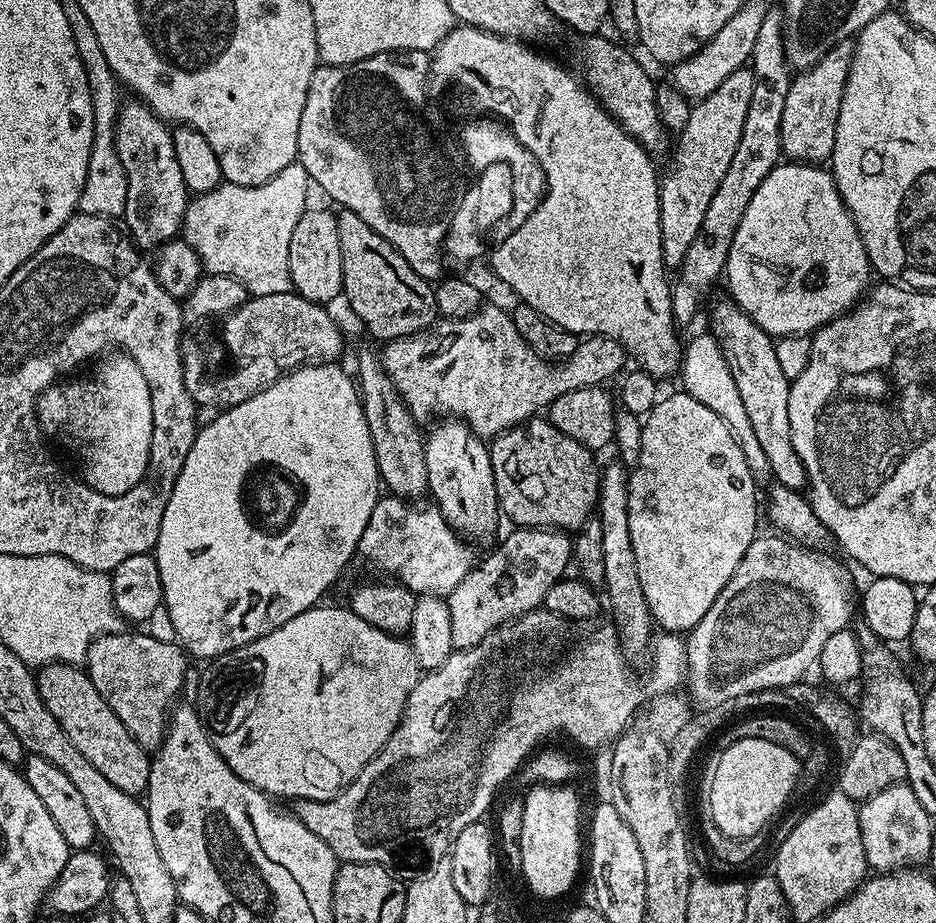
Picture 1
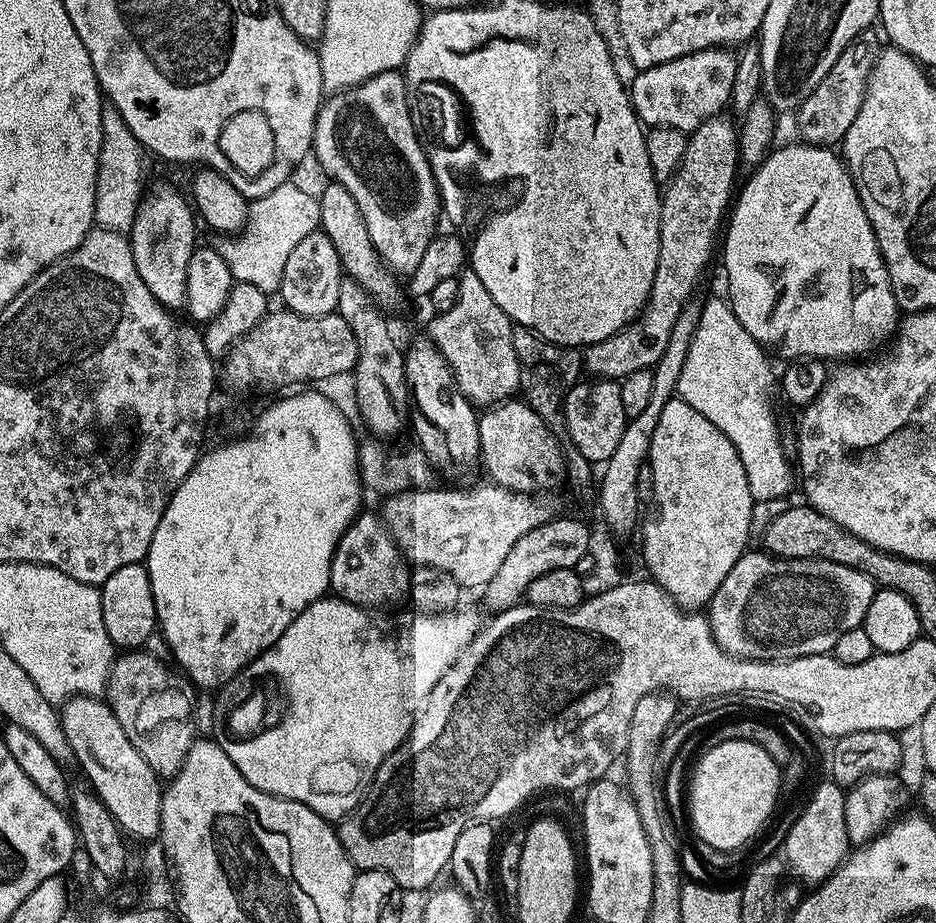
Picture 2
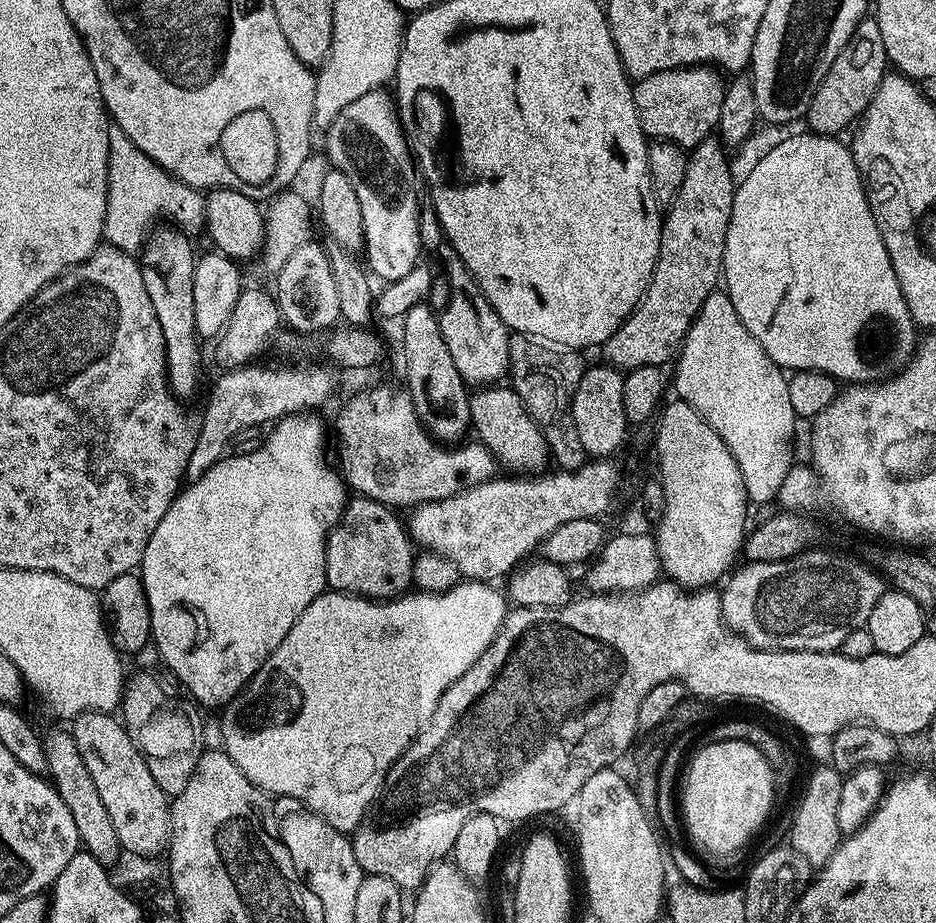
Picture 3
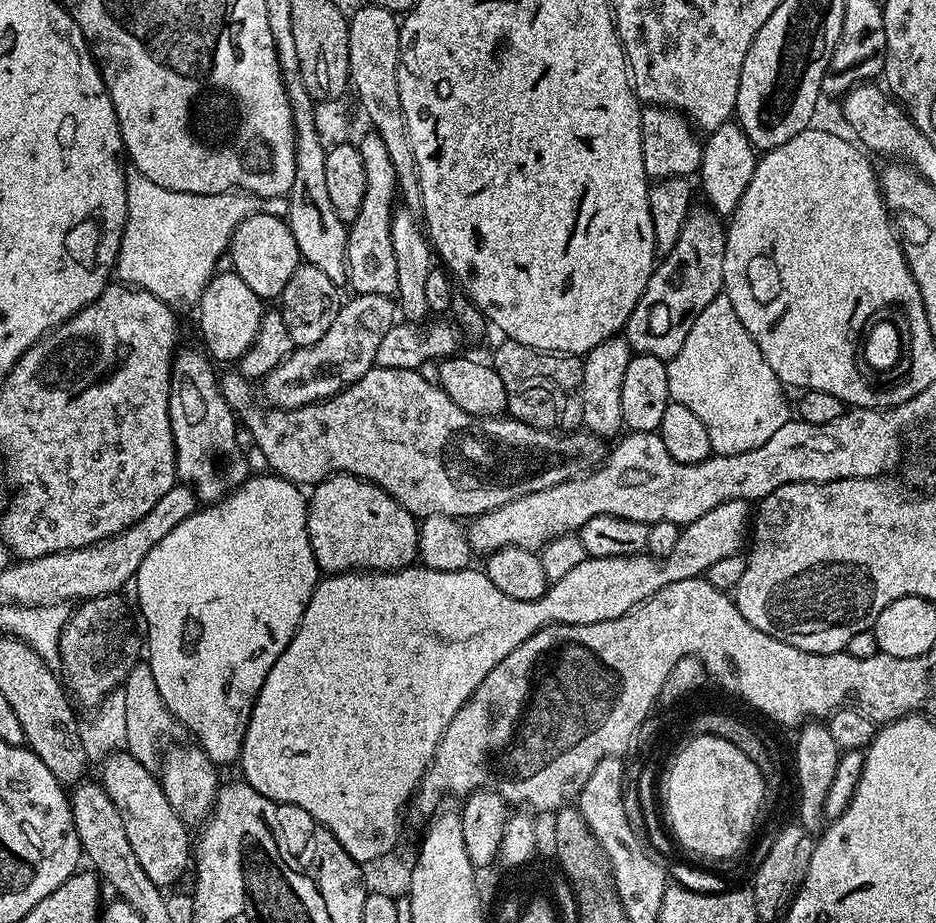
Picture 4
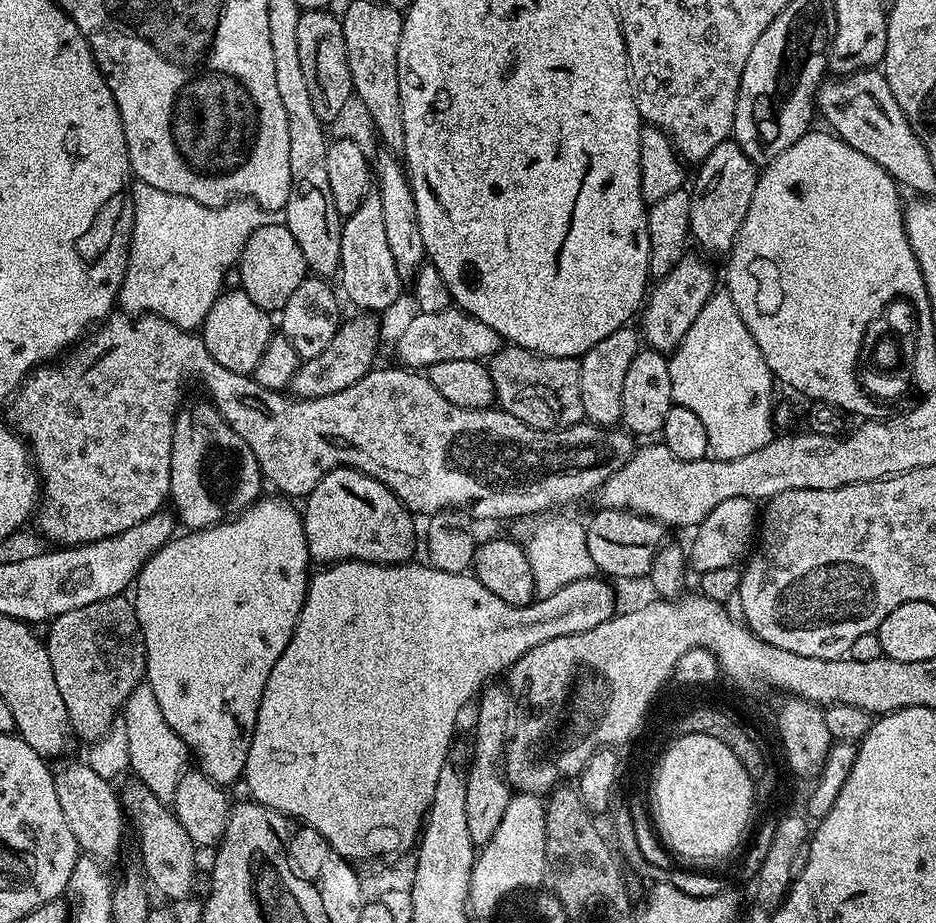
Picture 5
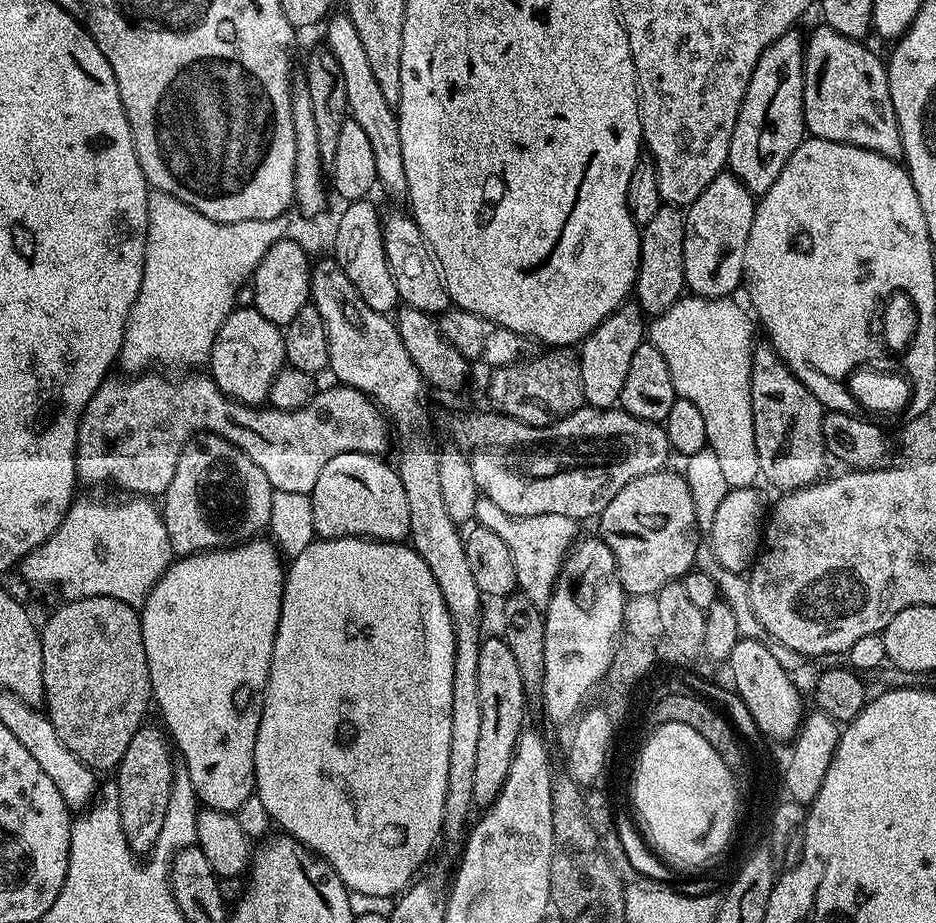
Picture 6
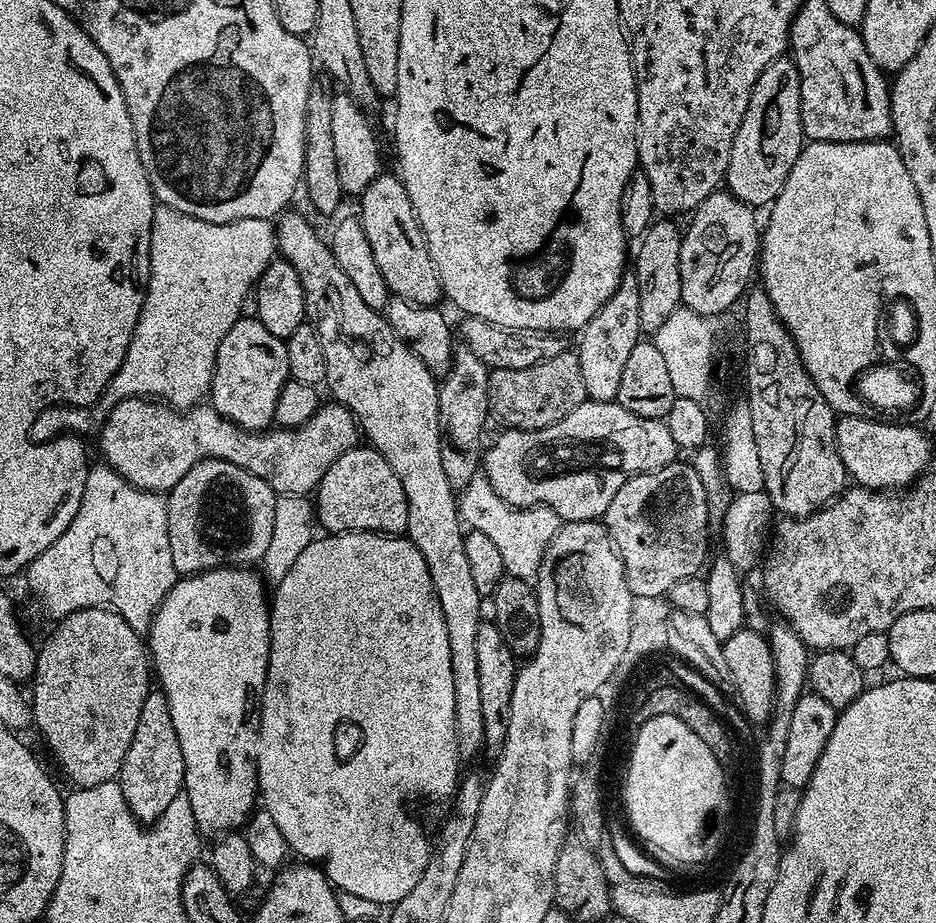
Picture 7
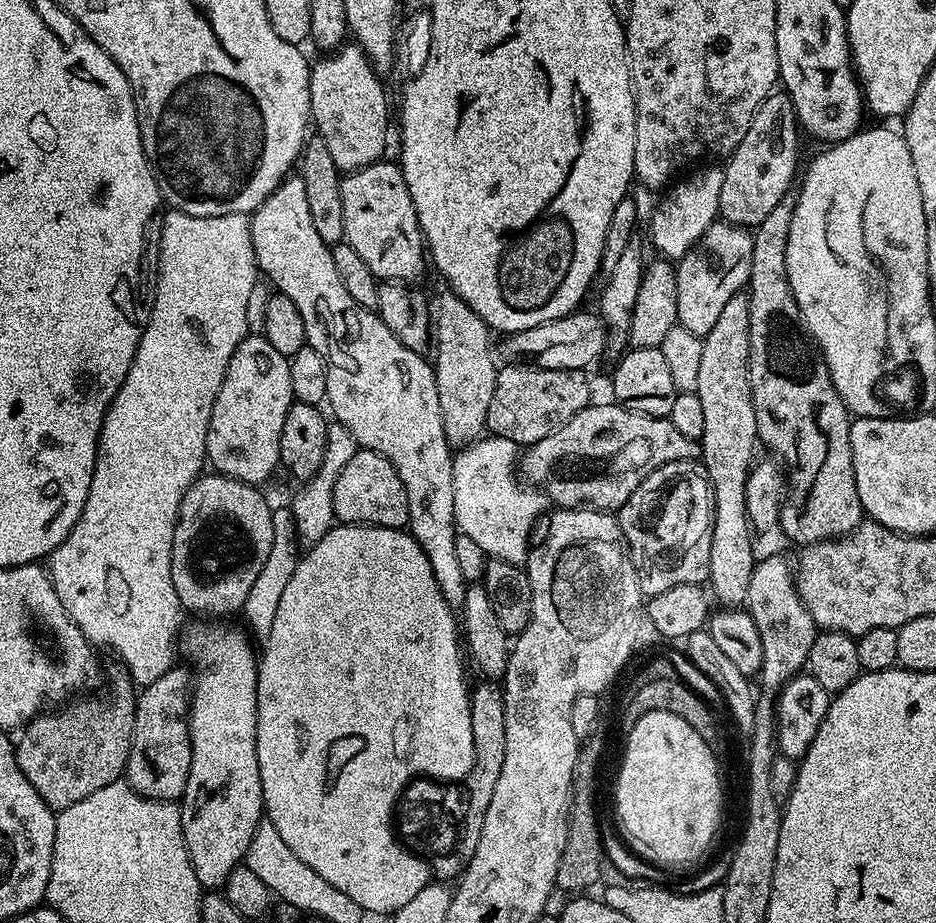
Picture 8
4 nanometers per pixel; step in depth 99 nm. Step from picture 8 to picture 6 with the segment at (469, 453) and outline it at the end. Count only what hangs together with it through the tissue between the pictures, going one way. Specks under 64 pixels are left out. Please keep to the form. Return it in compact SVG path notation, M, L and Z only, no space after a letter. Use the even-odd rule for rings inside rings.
M480 498L476 502L475 523L481 528L488 528L502 542L514 558L516 582L519 591L538 609L547 609L561 579L560 567L576 540L577 521L563 514L538 514L532 517L514 517L500 510L490 500Z

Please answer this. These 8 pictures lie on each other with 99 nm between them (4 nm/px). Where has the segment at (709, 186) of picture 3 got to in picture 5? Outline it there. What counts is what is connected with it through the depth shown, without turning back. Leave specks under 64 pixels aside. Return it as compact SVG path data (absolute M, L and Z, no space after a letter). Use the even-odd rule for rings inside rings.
M688 254L678 262L678 266L668 276L663 277L657 284L660 285L656 290L654 288L651 291L642 308L642 313L644 312L642 336L651 347L657 350L671 350L680 343L686 330L702 310L702 306L712 297L714 291L712 272L696 261L692 254Z

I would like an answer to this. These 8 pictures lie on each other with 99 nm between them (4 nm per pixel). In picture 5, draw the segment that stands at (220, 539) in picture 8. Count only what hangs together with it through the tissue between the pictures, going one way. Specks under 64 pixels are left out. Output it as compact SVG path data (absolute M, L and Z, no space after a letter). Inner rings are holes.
M205 402L192 413L181 411L176 417L170 450L170 504L176 507L175 519L188 530L223 524L251 508L262 496L257 449L215 411L219 412Z

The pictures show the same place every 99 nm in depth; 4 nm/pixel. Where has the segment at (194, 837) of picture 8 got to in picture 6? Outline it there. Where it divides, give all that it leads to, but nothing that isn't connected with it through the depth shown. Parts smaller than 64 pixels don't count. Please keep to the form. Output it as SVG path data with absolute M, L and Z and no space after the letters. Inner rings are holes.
M248 538L235 546L223 546L215 550L193 552L181 555L173 559L168 568L160 575L160 579L148 591L142 607L139 609L140 625L142 626L142 642L146 646L146 662L150 670L150 682L152 683L152 700L160 707L160 716L184 759L183 771L192 788L196 791L197 801L208 808L214 808L219 812L235 813L248 799L253 799L254 784L252 767L254 766L254 742L258 738L258 726L260 725L260 709L264 707L264 691L268 685L268 671L270 670L270 658L274 650L274 638L278 630L278 622L282 614L284 598L284 585L286 581L286 564L280 561L281 553L277 545L271 539Z

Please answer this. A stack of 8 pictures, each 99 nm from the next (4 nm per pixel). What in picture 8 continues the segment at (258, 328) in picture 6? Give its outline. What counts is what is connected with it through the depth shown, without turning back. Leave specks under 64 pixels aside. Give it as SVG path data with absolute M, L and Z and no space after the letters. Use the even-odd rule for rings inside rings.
M249 334L234 350L230 358L230 366L226 370L226 378L218 390L218 398L214 398L214 406L210 414L208 431L208 447L206 460L213 464L215 471L221 476L229 476L247 484L263 485L263 480L272 476L272 471L280 464L280 439L282 426L286 426L286 414L294 402L290 386L289 357L278 354L274 346L263 334Z

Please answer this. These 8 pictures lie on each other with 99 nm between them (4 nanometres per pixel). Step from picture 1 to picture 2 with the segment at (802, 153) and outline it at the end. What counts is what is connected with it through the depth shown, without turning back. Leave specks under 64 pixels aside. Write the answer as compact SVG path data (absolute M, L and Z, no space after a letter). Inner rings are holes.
M869 30L853 38L838 54L838 62L830 66L830 74L818 82L818 86L795 109L796 128L800 131L799 139L805 144L814 144L822 148L832 148L844 139L846 130L850 130L850 122L858 114L864 101L864 93L868 88L868 76L878 55L875 31Z

